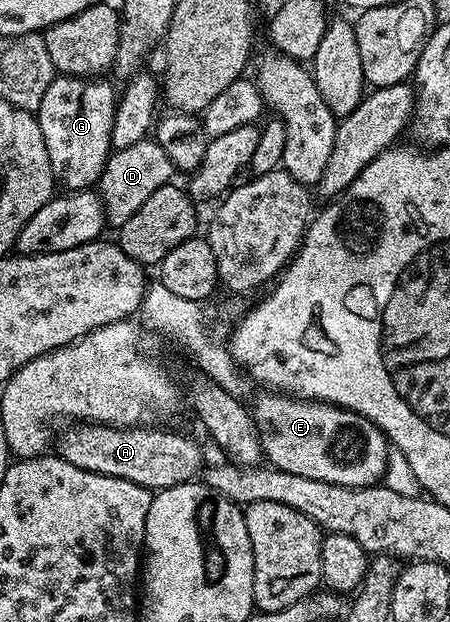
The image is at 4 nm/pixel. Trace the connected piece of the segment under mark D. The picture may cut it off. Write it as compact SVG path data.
M155 138L138 141L138 145L130 145L130 149L113 150L100 174L98 184L107 226L119 229L126 221L130 221L130 217L134 217L134 213L138 213L141 205L154 192L162 189L162 185L173 182L173 179L174 168L170 157L166 157L166 149L162 149L162 145Z

